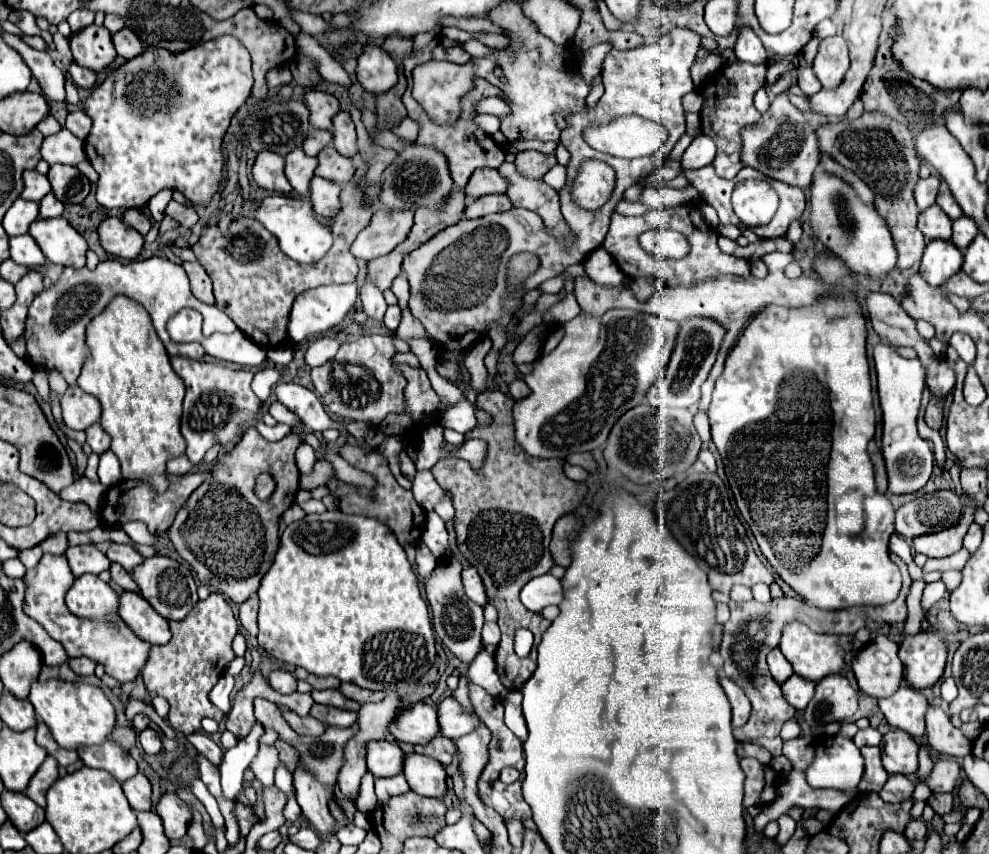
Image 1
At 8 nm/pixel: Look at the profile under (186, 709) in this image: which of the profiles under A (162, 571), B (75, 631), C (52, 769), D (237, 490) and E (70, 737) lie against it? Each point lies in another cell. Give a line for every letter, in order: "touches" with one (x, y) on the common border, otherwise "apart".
A: touches (187, 614)
B: touches (146, 659)
C: apart
D: touches (224, 596)
E: apart

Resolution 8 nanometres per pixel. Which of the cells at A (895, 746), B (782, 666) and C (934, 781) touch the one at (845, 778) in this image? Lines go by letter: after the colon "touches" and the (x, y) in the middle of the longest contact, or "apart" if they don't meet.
A: apart
B: apart
C: apart

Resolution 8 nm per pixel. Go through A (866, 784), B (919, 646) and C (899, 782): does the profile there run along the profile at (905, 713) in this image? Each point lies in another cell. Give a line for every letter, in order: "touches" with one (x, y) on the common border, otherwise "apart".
A: apart
B: touches (912, 686)
C: apart

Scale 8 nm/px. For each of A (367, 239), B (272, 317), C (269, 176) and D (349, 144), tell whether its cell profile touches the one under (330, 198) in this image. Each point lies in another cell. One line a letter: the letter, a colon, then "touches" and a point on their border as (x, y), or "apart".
A: apart
B: touches (341, 204)
C: apart
D: apart

